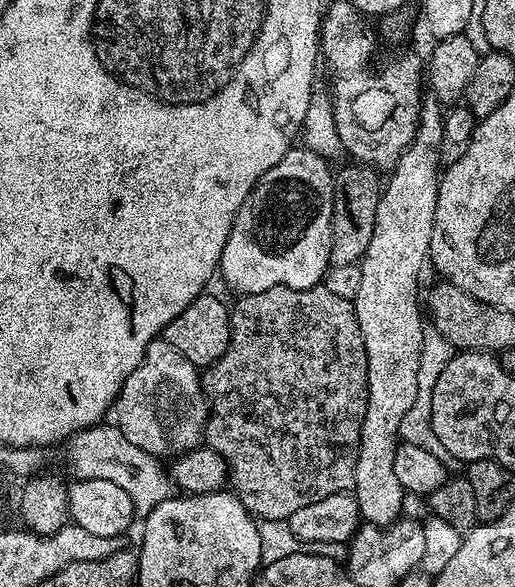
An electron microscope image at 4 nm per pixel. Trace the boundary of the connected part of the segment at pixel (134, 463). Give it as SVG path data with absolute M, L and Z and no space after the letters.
M99 423L74 435L69 442L66 457L66 469L71 478L82 480L84 478L105 479L123 488L132 501L137 516L150 514L158 505L168 497L172 482L169 474L159 465L159 460L151 456L134 443L128 442L127 436L117 427L117 424Z

